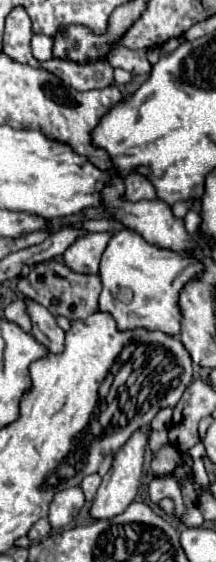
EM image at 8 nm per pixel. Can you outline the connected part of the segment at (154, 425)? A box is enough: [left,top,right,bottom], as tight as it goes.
[150,407,172,431]

